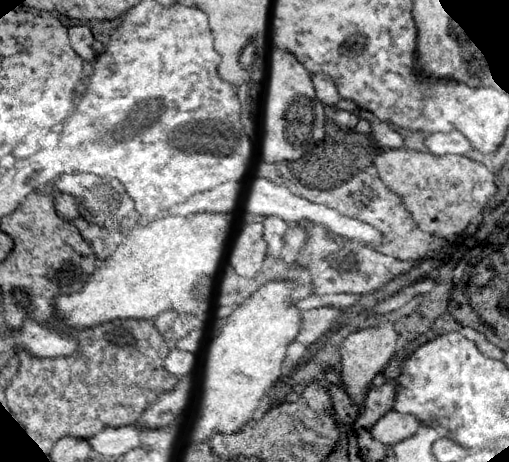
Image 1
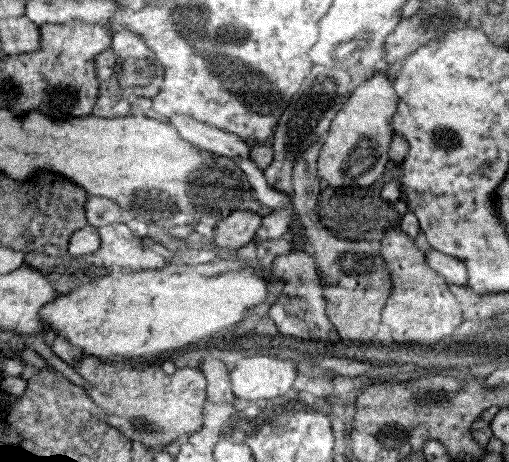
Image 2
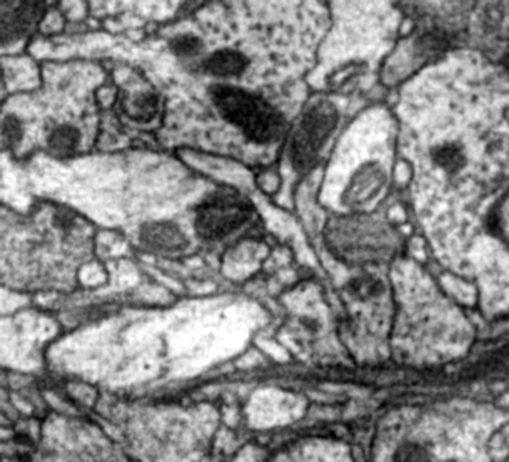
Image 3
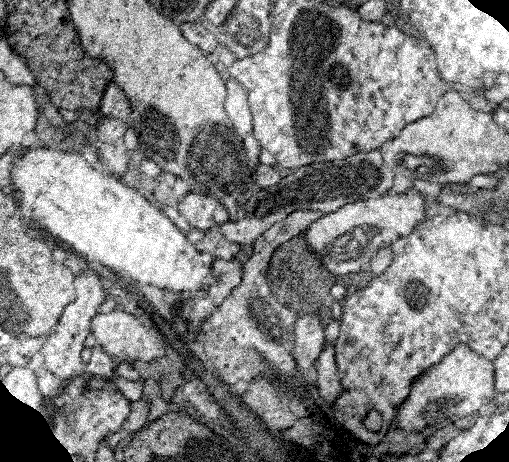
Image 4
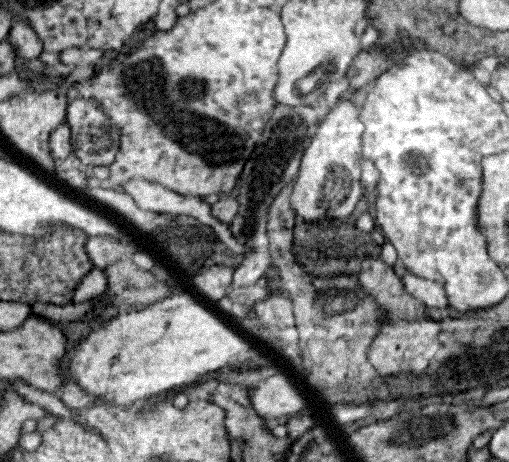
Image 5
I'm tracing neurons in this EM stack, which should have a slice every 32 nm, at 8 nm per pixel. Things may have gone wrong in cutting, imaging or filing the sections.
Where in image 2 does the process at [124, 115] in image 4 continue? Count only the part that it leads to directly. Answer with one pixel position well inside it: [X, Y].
[100, 212]

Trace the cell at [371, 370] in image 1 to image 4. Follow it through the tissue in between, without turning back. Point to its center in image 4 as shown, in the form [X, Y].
[119, 334]

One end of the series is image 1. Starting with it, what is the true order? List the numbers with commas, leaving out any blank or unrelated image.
1, 3, 2, 5, 4

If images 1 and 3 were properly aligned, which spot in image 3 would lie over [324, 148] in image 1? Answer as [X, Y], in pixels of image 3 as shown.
[363, 224]

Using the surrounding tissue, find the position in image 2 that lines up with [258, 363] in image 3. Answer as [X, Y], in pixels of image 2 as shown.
[245, 334]

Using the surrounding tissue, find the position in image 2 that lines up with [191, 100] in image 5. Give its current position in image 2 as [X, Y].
[235, 47]

